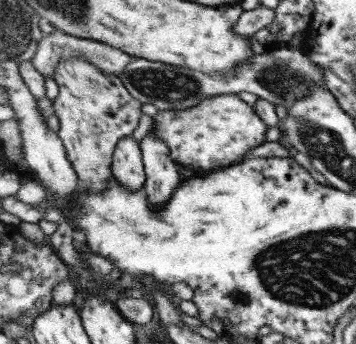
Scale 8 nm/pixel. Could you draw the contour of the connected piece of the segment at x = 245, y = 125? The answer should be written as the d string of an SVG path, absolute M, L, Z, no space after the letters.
M222 94L205 98L187 110L159 111L153 117L153 126L169 144L175 162L197 170L224 168L243 163L245 154L265 144L269 125L261 119L254 107L237 94Z

